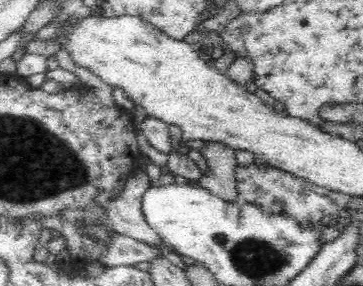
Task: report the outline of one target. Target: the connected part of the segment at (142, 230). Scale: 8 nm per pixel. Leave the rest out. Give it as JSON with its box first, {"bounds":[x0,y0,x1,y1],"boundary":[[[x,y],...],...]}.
{"bounds":[106,168,164,248],"boundary":[[[138,168],[127,179],[122,195],[106,203],[106,216],[114,232],[158,248],[164,241],[146,222],[142,208],[143,194],[151,187],[151,182],[146,172]]]}

